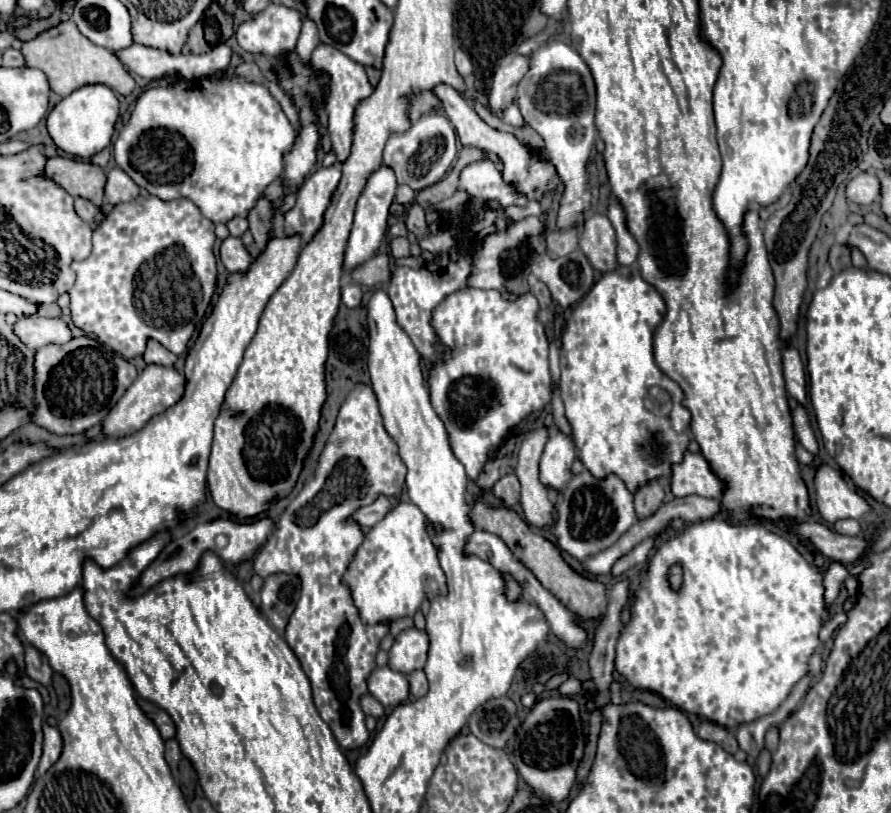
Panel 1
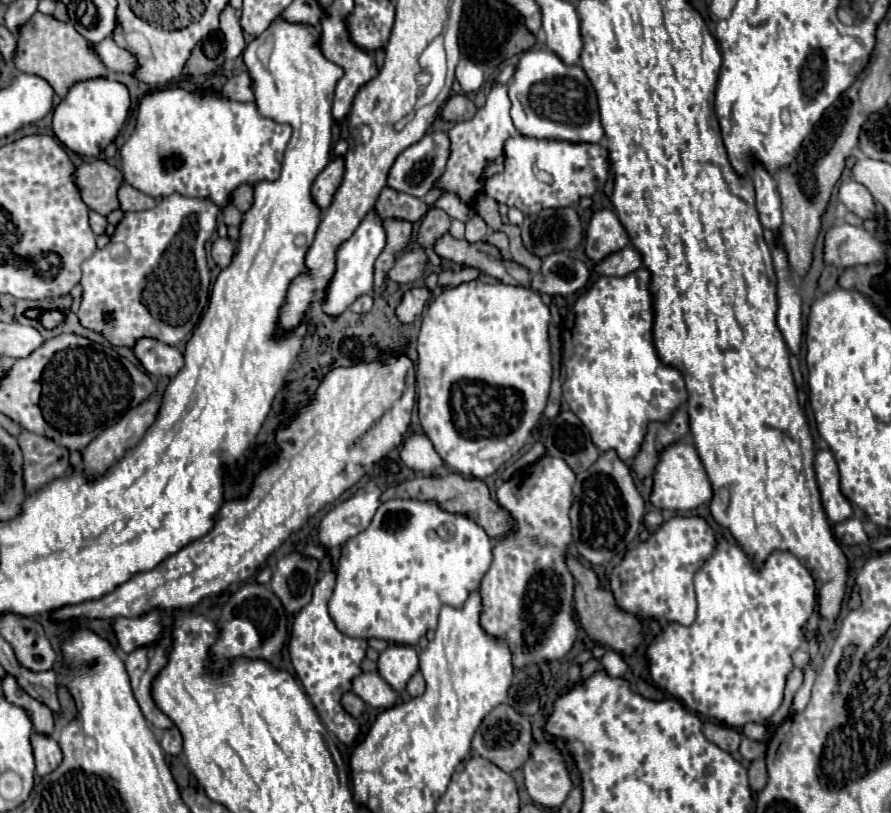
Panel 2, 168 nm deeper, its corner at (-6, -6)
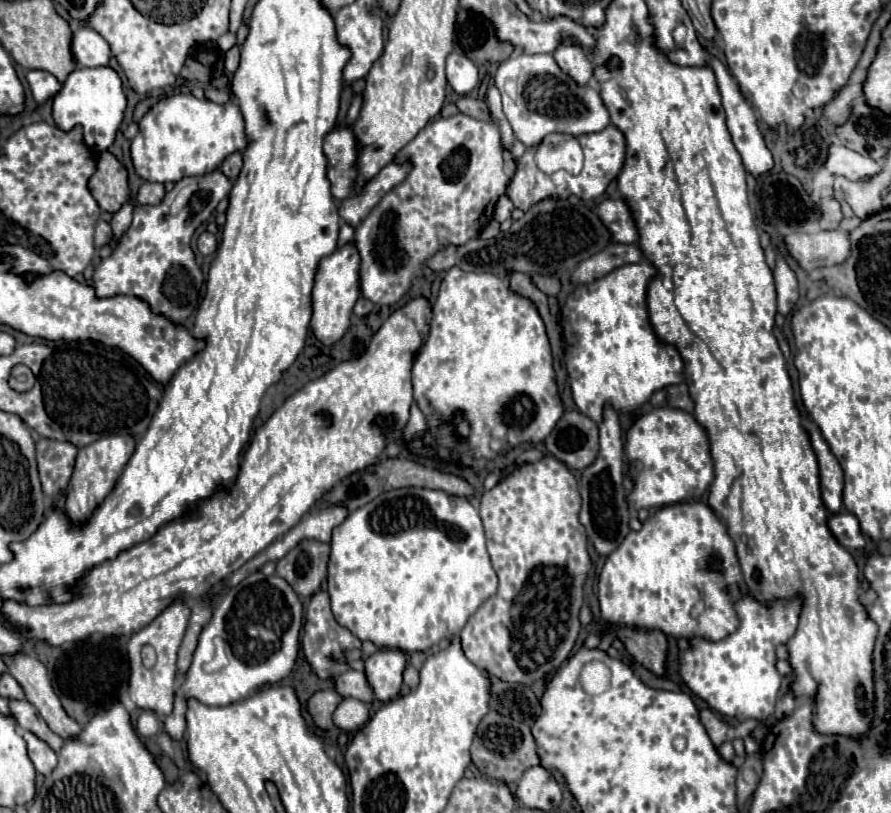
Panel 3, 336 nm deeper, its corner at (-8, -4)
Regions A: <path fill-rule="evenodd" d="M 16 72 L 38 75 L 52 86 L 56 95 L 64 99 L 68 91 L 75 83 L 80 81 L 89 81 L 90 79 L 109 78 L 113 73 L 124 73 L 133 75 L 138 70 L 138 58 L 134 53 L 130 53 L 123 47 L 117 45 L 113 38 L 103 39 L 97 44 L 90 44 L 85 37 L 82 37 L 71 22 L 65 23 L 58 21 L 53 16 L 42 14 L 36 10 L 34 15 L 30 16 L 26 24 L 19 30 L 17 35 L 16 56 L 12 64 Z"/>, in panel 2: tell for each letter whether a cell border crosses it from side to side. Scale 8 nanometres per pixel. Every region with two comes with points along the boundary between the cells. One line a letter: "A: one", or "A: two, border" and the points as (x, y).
A: two, border (92, 44), (91, 47), (110, 73)

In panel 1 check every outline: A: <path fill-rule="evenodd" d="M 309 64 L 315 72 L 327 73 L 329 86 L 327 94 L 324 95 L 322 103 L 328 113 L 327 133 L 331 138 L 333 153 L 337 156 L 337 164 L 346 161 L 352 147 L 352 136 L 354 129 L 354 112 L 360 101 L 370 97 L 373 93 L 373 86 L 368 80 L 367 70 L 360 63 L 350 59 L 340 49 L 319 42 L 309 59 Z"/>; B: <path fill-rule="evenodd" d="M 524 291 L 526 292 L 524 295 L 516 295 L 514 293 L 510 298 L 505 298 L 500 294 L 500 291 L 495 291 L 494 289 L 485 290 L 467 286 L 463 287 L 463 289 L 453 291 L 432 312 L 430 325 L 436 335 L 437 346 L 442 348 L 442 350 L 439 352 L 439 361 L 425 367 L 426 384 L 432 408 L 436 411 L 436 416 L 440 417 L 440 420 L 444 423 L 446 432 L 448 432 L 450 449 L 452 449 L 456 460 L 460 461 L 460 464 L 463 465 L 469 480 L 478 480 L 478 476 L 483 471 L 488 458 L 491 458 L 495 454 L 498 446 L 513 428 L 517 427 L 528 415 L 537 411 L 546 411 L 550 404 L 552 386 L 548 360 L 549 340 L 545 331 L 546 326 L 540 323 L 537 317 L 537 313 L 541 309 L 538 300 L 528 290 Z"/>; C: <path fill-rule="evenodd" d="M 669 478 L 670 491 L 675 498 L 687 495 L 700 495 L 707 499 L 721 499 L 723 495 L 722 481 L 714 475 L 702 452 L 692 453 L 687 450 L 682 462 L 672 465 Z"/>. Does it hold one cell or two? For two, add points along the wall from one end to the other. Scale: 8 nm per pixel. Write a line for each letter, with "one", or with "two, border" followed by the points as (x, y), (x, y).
A: one
B: one
C: one

